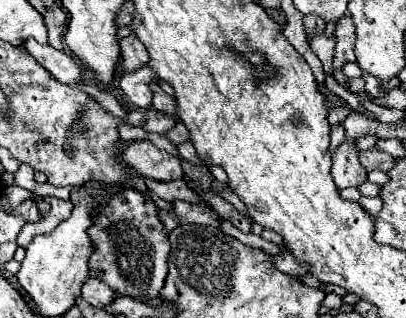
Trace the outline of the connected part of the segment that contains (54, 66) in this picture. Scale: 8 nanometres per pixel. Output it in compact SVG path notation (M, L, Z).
M27 38L23 42L23 48L59 82L63 82L63 84L81 82L79 66L63 50L55 50L49 44L39 44L35 38Z

